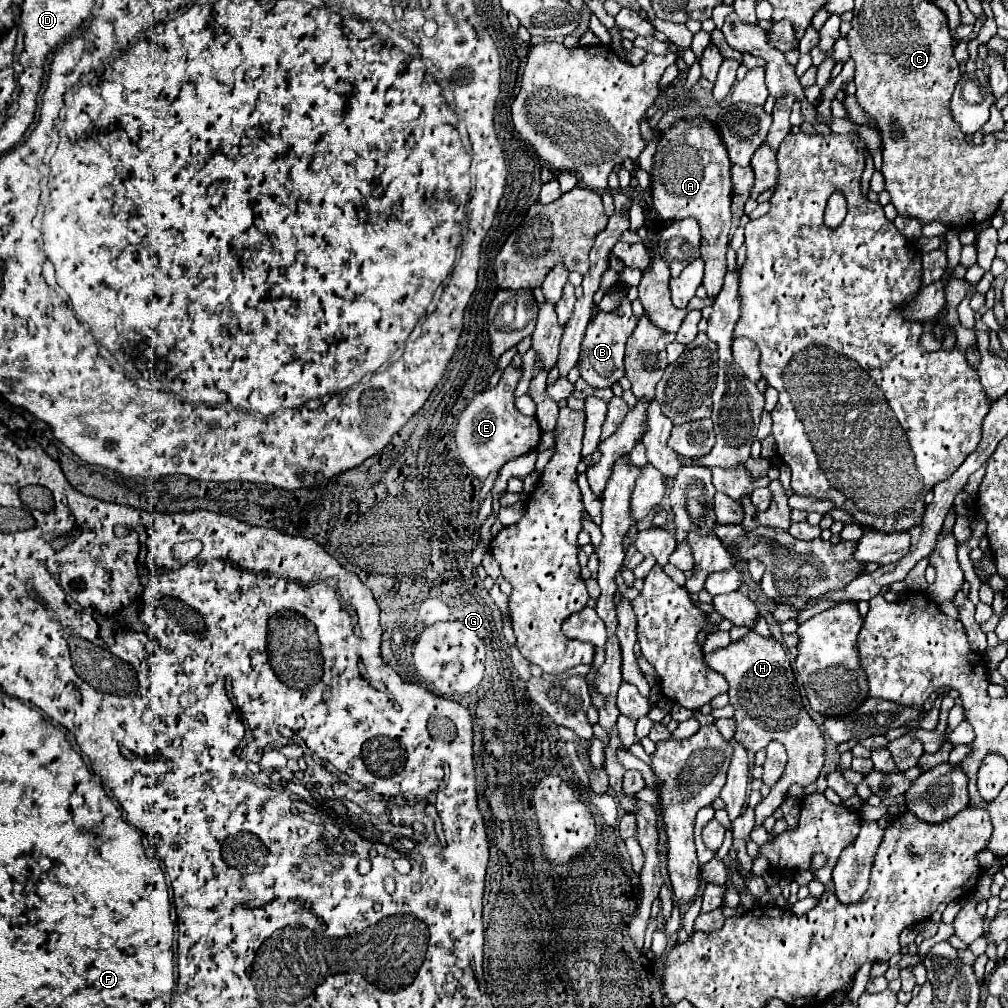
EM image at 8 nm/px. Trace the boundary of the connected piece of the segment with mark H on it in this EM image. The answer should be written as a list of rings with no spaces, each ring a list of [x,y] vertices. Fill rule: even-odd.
[[[748,633],[742,641],[728,645],[726,649],[718,649],[706,655],[706,665],[714,671],[722,673],[730,685],[730,703],[734,705],[736,719],[736,741],[742,743],[748,751],[758,751],[770,743],[770,739],[780,741],[788,751],[788,765],[782,779],[772,787],[770,795],[756,805],[756,825],[762,825],[770,813],[774,813],[782,795],[792,783],[808,787],[814,783],[824,767],[824,735],[818,729],[816,721],[806,713],[796,677],[790,669],[788,655],[784,647],[774,639],[766,639],[758,633]]]

